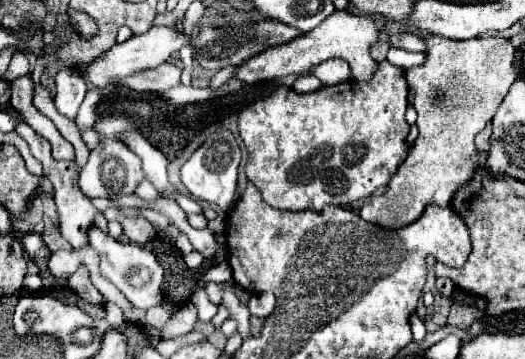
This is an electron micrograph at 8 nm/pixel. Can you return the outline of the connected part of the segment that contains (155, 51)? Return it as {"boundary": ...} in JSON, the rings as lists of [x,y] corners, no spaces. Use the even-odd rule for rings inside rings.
{"boundary":[[[153,26],[149,32],[145,32],[141,36],[131,36],[127,42],[115,44],[113,48],[103,52],[99,58],[95,58],[89,64],[89,68],[85,70],[83,76],[91,88],[97,88],[101,92],[111,94],[121,78],[133,76],[133,74],[139,74],[145,70],[153,70],[153,68],[165,64],[171,58],[171,54],[177,52],[183,44],[185,44],[185,36],[181,32],[171,30],[167,26]]]}

